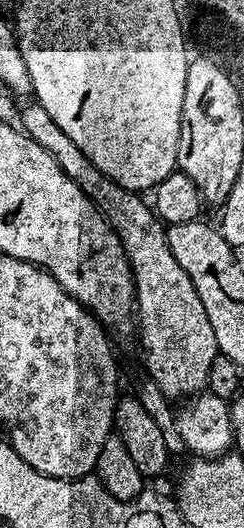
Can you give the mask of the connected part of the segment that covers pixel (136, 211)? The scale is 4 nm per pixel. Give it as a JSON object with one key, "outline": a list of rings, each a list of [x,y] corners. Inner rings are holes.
{"outline":[[[35,100],[28,103],[30,103],[29,106],[24,106],[20,110],[19,129],[34,139],[42,148],[46,148],[46,152],[50,152],[54,160],[58,160],[62,172],[66,172],[66,176],[70,176],[70,180],[78,184],[78,188],[82,188],[84,195],[92,201],[96,209],[100,211],[100,215],[107,220],[110,229],[116,233],[126,252],[132,269],[132,283],[136,289],[134,318],[135,321],[140,321],[140,346],[144,349],[144,366],[148,369],[147,377],[158,384],[158,388],[169,400],[176,400],[176,398],[184,400],[201,393],[207,387],[211,364],[214,363],[214,358],[218,353],[214,340],[214,328],[210,328],[206,308],[202,308],[202,300],[198,292],[194,292],[194,280],[186,276],[186,268],[182,268],[182,264],[174,260],[174,252],[170,252],[165,223],[156,217],[155,209],[149,203],[147,206],[140,199],[143,197],[137,191],[128,190],[110,176],[106,176],[102,168],[95,166],[90,156],[86,156],[86,152],[82,152],[82,148],[78,148],[78,144],[74,144],[74,140],[70,140],[70,136],[66,136],[66,132],[62,132],[58,124],[54,124],[54,120],[50,120],[50,112],[46,112],[46,108],[42,108]]]}

